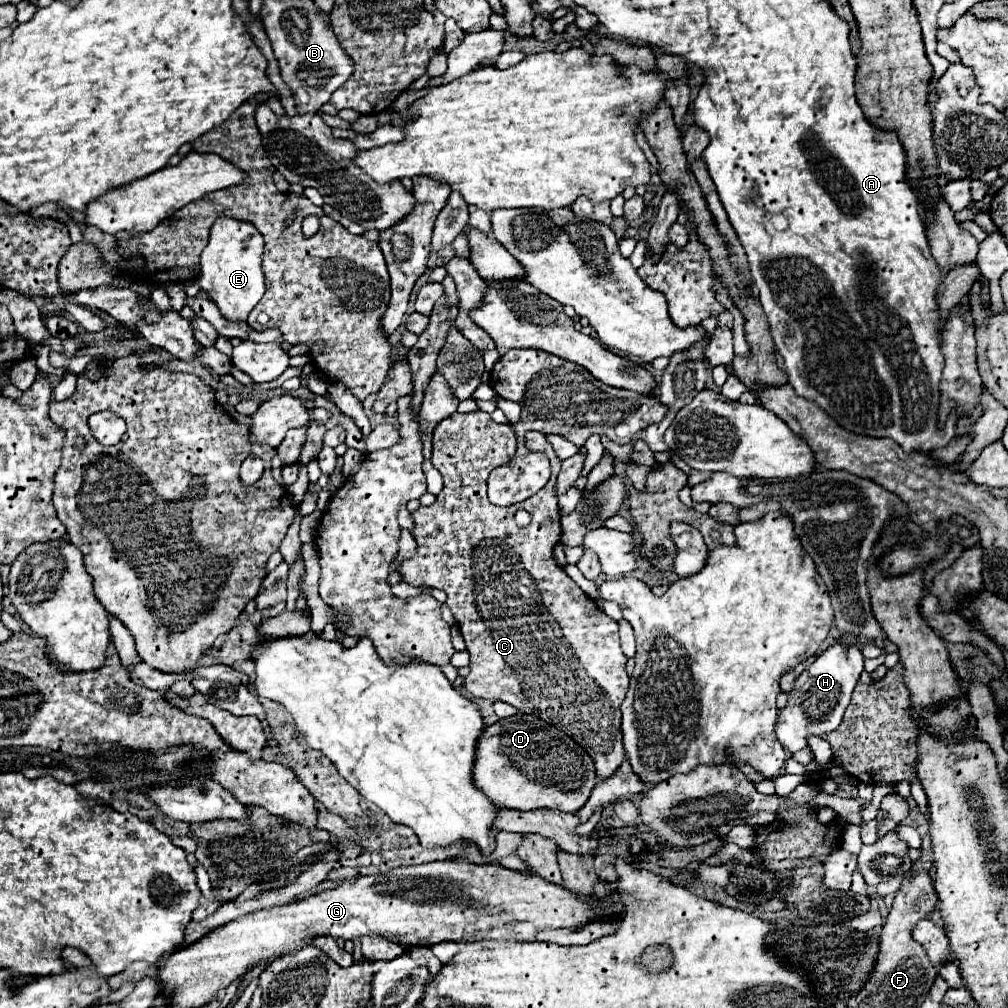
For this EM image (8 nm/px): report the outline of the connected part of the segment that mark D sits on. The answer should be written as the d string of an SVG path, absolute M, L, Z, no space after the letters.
M516 714L488 726L476 752L474 782L500 808L552 808L574 814L596 786L596 768L590 754L566 732L548 726L534 714Z

